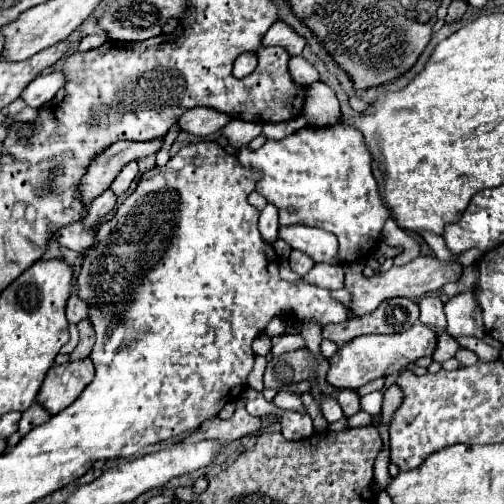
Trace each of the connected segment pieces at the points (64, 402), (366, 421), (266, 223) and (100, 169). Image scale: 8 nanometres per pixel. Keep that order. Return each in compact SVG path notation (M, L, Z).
M91 358L53 366L41 384L37 402L45 406L45 410L49 410L51 414L59 414L87 388L93 376L95 366Z
M360 411L354 416L348 418L349 429L367 425L372 425L372 416L364 411Z
M271 204L265 206L265 210L259 216L259 232L263 236L265 242L273 244L277 240L277 230L279 230L279 222L277 222L277 212L273 210Z
M155 138L155 140L147 140L147 142L121 140L121 142L115 142L113 146L109 146L107 150L103 150L91 162L87 174L83 176L83 180L79 184L83 202L89 204L89 202L93 202L93 198L103 194L103 190L107 190L111 186L111 182L117 178L117 174L123 170L125 164L129 164L131 160L139 160L139 158L157 154L161 148L163 148L163 138Z

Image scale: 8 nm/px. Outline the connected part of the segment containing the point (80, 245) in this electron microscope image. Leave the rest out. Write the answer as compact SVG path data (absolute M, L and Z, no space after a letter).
M73 222L71 226L65 226L55 234L55 238L63 248L75 250L79 254L83 254L85 250L91 250L91 246L97 244L95 236L97 236L97 226L89 228L83 222Z

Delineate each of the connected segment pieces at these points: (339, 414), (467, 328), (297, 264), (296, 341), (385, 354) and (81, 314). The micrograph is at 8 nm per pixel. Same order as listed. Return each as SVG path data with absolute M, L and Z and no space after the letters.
M323 396L321 410L323 410L323 416L327 418L327 422L337 422L337 420L343 418L343 410L341 410L341 406L339 406L339 402L335 398Z
M461 292L449 298L445 304L445 316L447 316L447 332L451 336L473 336L483 338L483 320L481 320L481 308L475 300L473 292Z
M291 250L289 264L291 264L291 270L297 272L297 274L301 274L301 276L307 274L307 272L315 266L315 262L313 262L307 254L303 254L303 252L299 252L299 250Z
M283 334L281 338L277 338L277 340L273 342L271 352L273 352L273 356L279 356L279 354L283 354L283 352L299 350L299 348L303 348L303 346L305 346L305 340L303 340L301 334L295 334L295 336L291 336L291 334Z
M415 324L405 332L389 334L389 336L383 336L383 334L357 336L351 342L343 344L341 350L337 350L335 356L329 358L327 382L337 390L341 390L341 388L357 390L375 378L397 374L403 368L407 368L409 364L413 364L415 360L419 360L423 356L431 356L435 346L437 346L435 330L431 326L425 326L425 324Z
M73 294L67 302L67 320L77 324L87 316L89 316L89 304L85 300L81 300L77 294Z

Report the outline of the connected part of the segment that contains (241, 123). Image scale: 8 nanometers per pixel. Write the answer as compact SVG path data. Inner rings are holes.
M235 118L235 120L231 120L231 122L223 128L223 136L225 136L235 148L239 148L239 146L249 144L255 136L259 136L259 134L261 134L261 128L263 128L261 122L247 122L247 120Z

